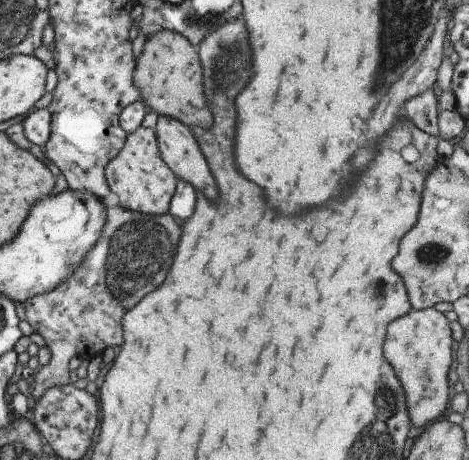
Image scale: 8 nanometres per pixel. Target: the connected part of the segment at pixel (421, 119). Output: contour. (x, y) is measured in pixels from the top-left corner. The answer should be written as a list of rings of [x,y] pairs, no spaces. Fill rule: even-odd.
[[[437,83],[427,88],[424,92],[408,99],[404,104],[406,116],[412,120],[418,128],[422,128],[424,132],[439,136],[438,132],[438,111],[437,97],[439,88]]]

